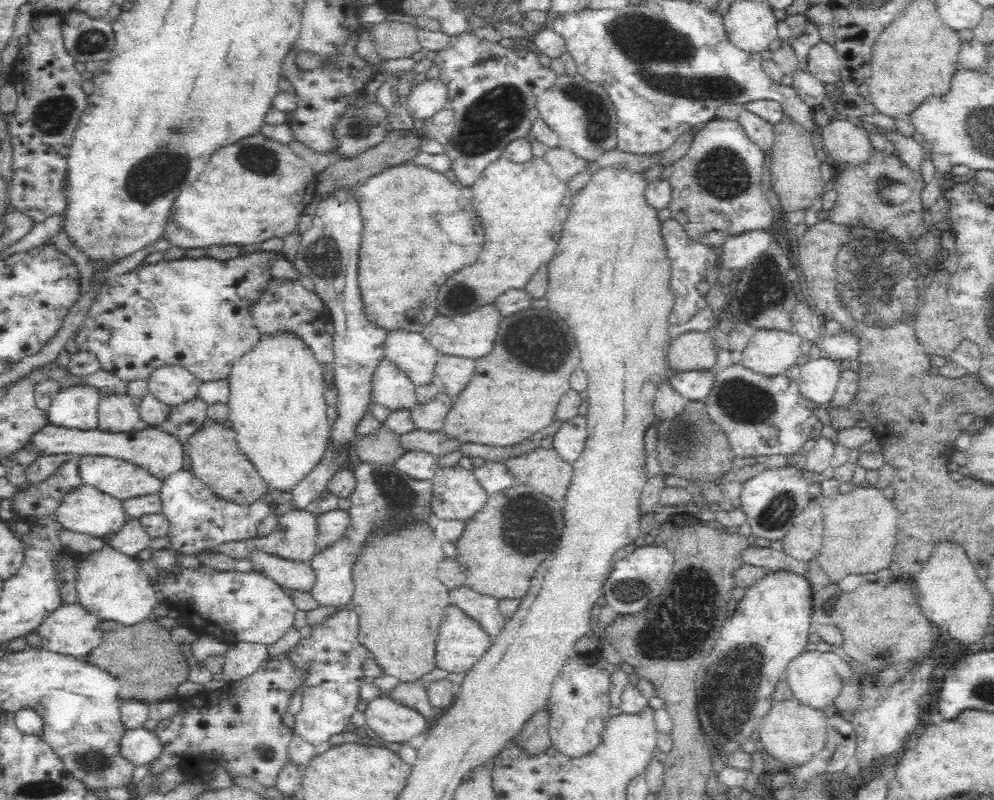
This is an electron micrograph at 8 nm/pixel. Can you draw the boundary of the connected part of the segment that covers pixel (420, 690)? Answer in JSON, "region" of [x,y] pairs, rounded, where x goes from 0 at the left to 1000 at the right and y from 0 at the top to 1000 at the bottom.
{"region":[[[422,850],[410,853],[401,851],[389,868],[394,875],[420,888],[422,893],[425,893],[434,904],[444,893],[443,889],[439,889],[432,879],[430,861]]]}

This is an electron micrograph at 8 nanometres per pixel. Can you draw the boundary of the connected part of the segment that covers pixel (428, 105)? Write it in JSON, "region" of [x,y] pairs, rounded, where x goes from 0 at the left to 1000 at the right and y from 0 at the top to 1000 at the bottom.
{"region":[[[429,99],[416,106],[409,126],[409,138],[416,150],[435,149],[451,131],[449,109],[440,99]]]}

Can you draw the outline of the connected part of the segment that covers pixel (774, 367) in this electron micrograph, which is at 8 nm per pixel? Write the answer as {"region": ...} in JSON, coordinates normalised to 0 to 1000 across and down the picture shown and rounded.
{"region":[[[762,411],[753,433],[747,438],[744,453],[751,460],[765,468],[782,469],[789,466],[791,461],[802,458],[803,448],[807,444],[805,439],[807,428],[808,423],[799,413]]]}

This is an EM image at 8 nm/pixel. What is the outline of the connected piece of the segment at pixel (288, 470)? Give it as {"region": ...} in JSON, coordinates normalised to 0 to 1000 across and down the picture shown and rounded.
{"region":[[[282,411],[264,416],[260,428],[235,450],[227,474],[230,481],[230,525],[237,539],[241,563],[258,581],[273,613],[292,614],[322,578],[333,545],[328,524],[327,470],[322,453],[308,426],[298,416]]]}

